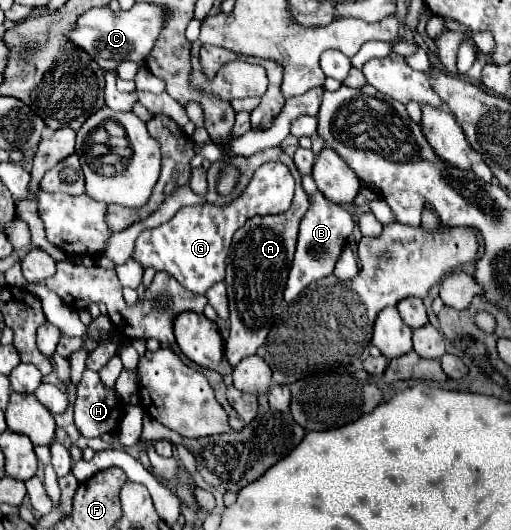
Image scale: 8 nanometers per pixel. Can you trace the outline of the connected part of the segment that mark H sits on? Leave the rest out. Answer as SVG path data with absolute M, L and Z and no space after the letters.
M85 370L83 380L77 386L75 400L75 424L77 430L91 438L103 432L115 432L121 418L121 400L115 392L103 388L99 374Z

